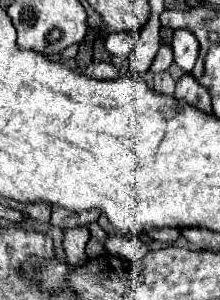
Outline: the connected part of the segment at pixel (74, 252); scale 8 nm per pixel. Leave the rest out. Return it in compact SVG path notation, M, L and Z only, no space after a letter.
M85 226L65 230L63 248L65 248L69 264L79 264L85 258L85 244L87 244L87 240L89 240L89 230Z

